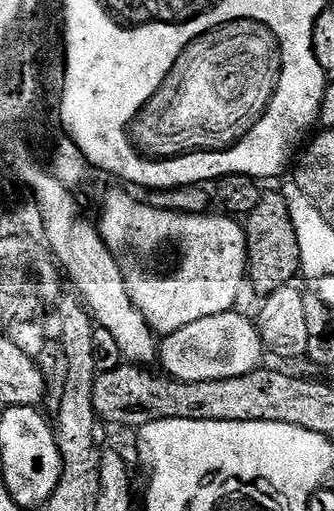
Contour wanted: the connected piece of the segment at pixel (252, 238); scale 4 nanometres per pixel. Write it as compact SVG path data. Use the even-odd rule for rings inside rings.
M279 191L264 192L252 213L244 222L245 241L248 245L246 259L249 287L265 298L285 286L290 286L300 274L300 251L289 207Z

